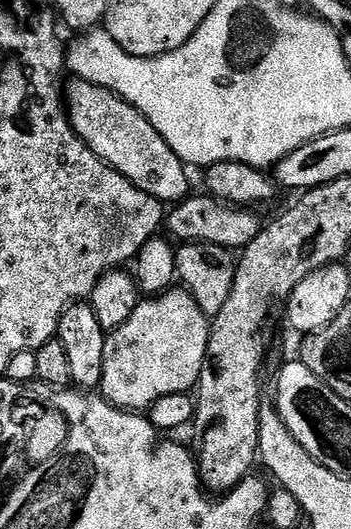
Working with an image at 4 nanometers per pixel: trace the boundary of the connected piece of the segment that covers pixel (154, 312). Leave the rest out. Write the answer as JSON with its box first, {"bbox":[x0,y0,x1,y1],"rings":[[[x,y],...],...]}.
{"bbox":[102,287,212,414],"rings":[[[172,287],[158,299],[140,300],[133,315],[105,343],[102,396],[117,409],[142,414],[166,397],[190,394],[208,362],[212,326],[182,287]]]}

